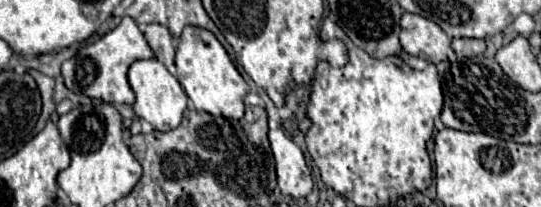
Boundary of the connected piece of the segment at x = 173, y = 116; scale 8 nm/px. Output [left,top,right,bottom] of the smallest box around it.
[129,58,187,132]

